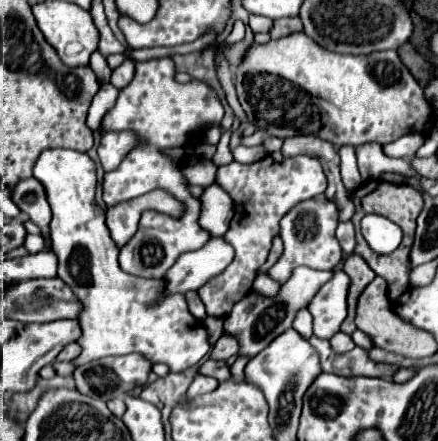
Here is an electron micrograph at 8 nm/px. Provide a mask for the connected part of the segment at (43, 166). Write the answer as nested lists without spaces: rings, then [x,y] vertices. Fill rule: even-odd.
[[[63,147],[45,149],[35,161],[33,175],[45,187],[47,201],[53,211],[51,241],[53,241],[53,253],[57,255],[57,261],[59,261],[57,275],[71,287],[71,291],[75,293],[77,301],[83,307],[77,317],[83,331],[77,341],[81,345],[81,353],[75,359],[71,359],[71,363],[83,365],[107,355],[141,353],[145,359],[153,363],[165,363],[171,371],[185,371],[187,367],[197,365],[211,349],[207,341],[207,329],[195,327],[199,325],[199,321],[189,313],[185,295],[169,295],[161,299],[161,289],[163,289],[161,279],[143,279],[143,277],[127,275],[121,271],[117,263],[119,247],[111,239],[109,229],[105,225],[105,211],[95,201],[97,177],[95,177],[95,163],[91,161],[91,157],[73,149],[63,149]],[[153,299],[159,299],[159,303],[153,305]]]

